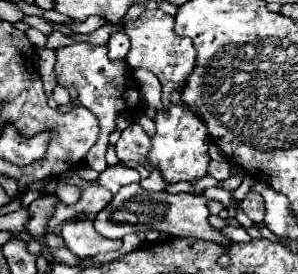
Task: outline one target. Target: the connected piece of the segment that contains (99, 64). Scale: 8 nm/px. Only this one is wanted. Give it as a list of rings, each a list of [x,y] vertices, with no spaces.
[[[74,43],[68,47],[56,49],[56,65],[54,65],[56,81],[62,87],[74,87],[78,93],[78,101],[82,107],[92,111],[100,121],[100,135],[98,141],[92,145],[90,153],[86,153],[84,163],[102,173],[106,169],[106,147],[108,147],[108,135],[116,129],[116,115],[124,113],[126,109],[140,109],[140,89],[134,81],[132,69],[124,61],[110,61],[106,45],[90,45],[90,43]]]

